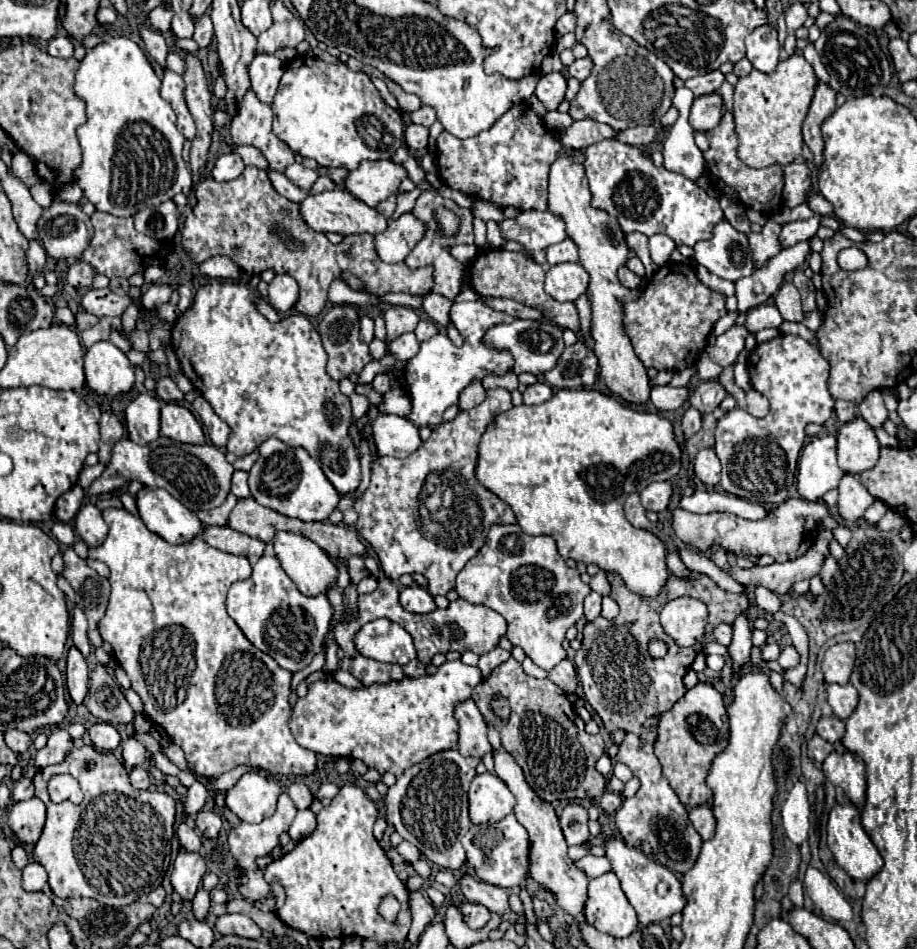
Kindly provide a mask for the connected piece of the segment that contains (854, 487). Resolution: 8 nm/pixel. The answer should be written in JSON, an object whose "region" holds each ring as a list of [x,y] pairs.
{"region":[[[845,474],[839,482],[839,502],[837,512],[845,522],[859,522],[863,512],[873,504],[871,494],[859,484],[859,480],[851,474]]]}

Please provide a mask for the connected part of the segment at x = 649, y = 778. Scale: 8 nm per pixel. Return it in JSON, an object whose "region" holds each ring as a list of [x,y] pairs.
{"region":[[[627,734],[619,744],[619,752],[615,756],[617,762],[623,762],[631,768],[631,772],[641,780],[641,788],[633,798],[625,798],[621,810],[615,814],[615,824],[627,846],[639,846],[639,842],[647,840],[653,848],[655,858],[673,872],[685,874],[697,860],[701,850],[701,836],[695,832],[687,818],[685,806],[679,802],[677,794],[671,790],[667,778],[661,772],[661,764],[653,752],[653,744],[643,742],[635,734]]]}

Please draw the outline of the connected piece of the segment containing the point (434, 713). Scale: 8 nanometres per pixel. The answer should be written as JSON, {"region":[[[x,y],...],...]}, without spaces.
{"region":[[[447,660],[437,668],[435,676],[403,676],[401,682],[363,688],[347,688],[335,680],[317,680],[309,684],[307,696],[297,698],[289,728],[297,744],[315,754],[359,758],[367,768],[381,774],[391,772],[399,778],[403,770],[441,750],[457,750],[453,702],[465,702],[481,680],[479,666],[467,666],[461,660]]]}

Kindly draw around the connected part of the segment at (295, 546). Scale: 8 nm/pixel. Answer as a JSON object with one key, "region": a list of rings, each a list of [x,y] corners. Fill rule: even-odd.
{"region":[[[279,530],[273,536],[273,550],[275,556],[279,558],[283,570],[287,572],[287,576],[293,580],[293,584],[305,594],[305,596],[317,596],[319,592],[325,592],[329,584],[333,584],[337,580],[337,568],[333,566],[333,562],[329,560],[329,556],[309,538],[301,536],[301,534],[293,534],[293,532],[285,532]]]}

